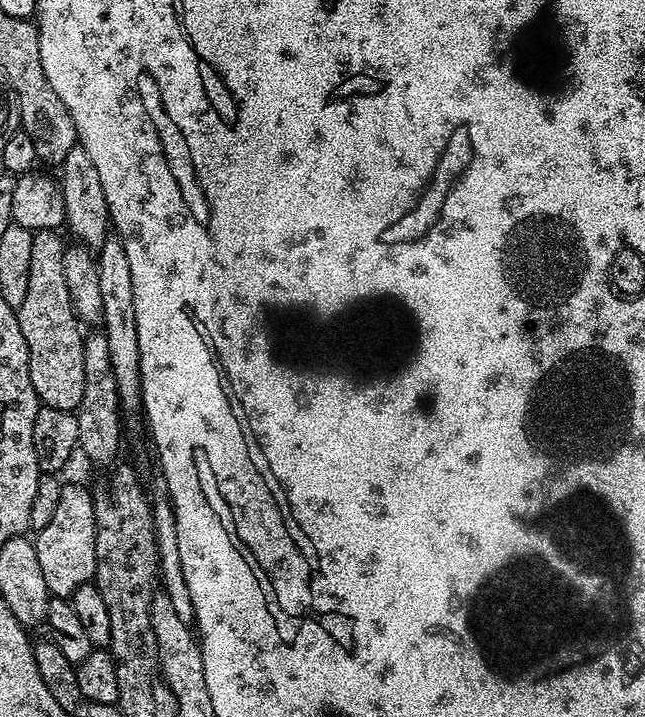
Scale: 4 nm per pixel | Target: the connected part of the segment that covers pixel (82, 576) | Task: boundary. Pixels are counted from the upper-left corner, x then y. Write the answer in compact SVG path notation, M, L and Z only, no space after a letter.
M64 484L62 498L50 522L35 533L38 563L42 565L42 578L46 578L49 597L70 598L78 586L89 583L96 574L96 519L94 496L80 484Z

